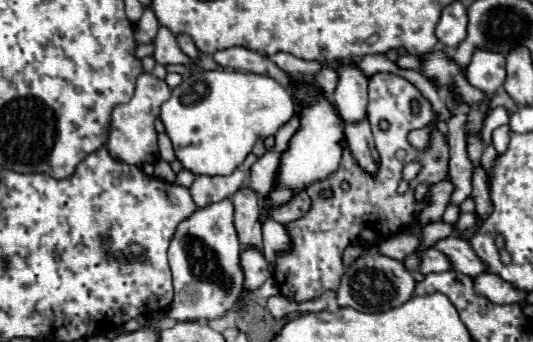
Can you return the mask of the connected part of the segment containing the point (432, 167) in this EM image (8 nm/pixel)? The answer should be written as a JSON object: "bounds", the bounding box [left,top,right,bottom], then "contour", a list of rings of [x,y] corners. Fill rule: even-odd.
{"bounds":[273,74,449,302],"contour":[[[375,74],[369,78],[369,88],[373,88],[373,138],[381,154],[379,172],[375,176],[367,176],[367,172],[363,172],[355,164],[355,160],[351,160],[351,152],[347,152],[345,146],[339,170],[327,180],[315,182],[311,184],[311,188],[307,188],[307,194],[311,196],[311,212],[307,212],[303,220],[287,224],[289,236],[293,240],[293,250],[277,258],[273,276],[279,292],[289,300],[303,302],[317,298],[327,290],[337,290],[339,280],[345,272],[341,262],[343,250],[351,242],[357,242],[357,238],[359,244],[379,244],[389,236],[397,234],[399,228],[403,230],[413,220],[413,214],[423,210],[423,202],[415,202],[415,188],[421,182],[435,184],[447,178],[449,144],[437,128],[433,130],[433,140],[427,152],[415,150],[407,140],[407,134],[411,130],[427,126],[433,118],[429,102],[421,96],[421,92],[397,74]],[[413,100],[419,102],[417,114],[413,114],[411,110]],[[381,120],[389,122],[387,130],[381,130]],[[407,162],[419,162],[423,168],[417,178],[409,182],[409,190],[405,194],[399,194],[397,186],[401,182],[401,172]],[[321,190],[331,190],[331,196],[323,198]]]}

